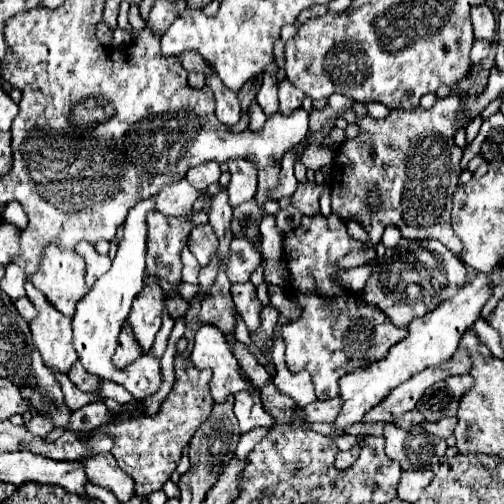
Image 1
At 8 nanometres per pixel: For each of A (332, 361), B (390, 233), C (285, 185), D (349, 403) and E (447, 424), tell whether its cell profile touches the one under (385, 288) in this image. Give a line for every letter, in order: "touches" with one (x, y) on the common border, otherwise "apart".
A: touches (382, 311)
B: touches (396, 245)
C: apart
D: touches (437, 306)
E: apart

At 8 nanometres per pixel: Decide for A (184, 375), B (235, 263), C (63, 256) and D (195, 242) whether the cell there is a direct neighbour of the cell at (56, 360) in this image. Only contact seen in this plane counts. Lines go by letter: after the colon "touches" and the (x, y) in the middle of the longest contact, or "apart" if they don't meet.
A: apart
B: apart
C: touches (48, 299)
D: apart

